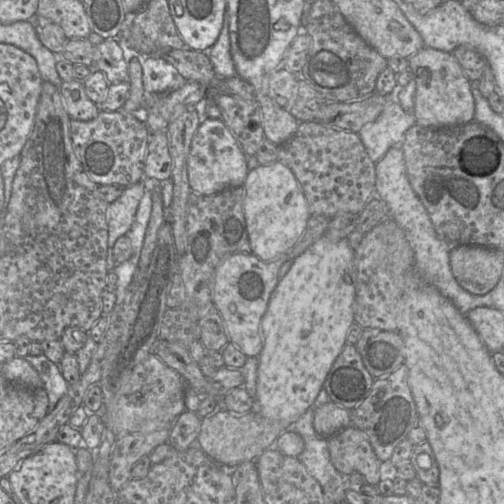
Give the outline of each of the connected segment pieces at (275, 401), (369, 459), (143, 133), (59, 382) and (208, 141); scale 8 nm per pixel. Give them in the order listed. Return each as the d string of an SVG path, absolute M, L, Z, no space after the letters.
M321 236L300 255L279 279L262 318L263 348L258 356L256 396L258 412L266 418L290 425L310 408L343 346L353 321L356 269L354 249L346 238L333 241Z
M348 426L328 437L327 444L330 461L339 472L346 475L358 472L367 484L379 483L381 461L364 432Z
M100 110L98 115L88 121L71 119L69 133L75 154L80 160L86 174L98 185L119 184L130 186L142 180L144 162L148 145L148 130L145 123L123 110L114 112Z
M28 354L23 358L37 371L48 396L48 411L52 410L68 389L68 383L62 376L60 368L44 355Z
M206 118L192 138L187 159L188 182L192 192L214 195L223 189L243 185L249 172L246 158L224 121Z

